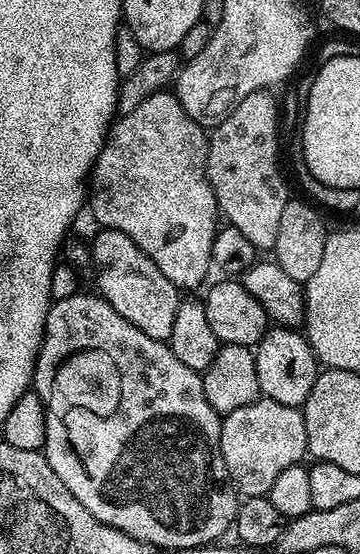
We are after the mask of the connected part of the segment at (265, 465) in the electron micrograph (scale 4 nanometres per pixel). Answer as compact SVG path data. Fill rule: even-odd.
M258 398L250 405L242 405L242 409L234 409L234 413L223 416L220 424L220 448L222 457L226 461L229 480L234 484L235 490L244 497L267 496L270 485L274 485L274 480L285 469L297 466L303 460L300 458L308 455L304 412L299 407L278 405L278 401Z

